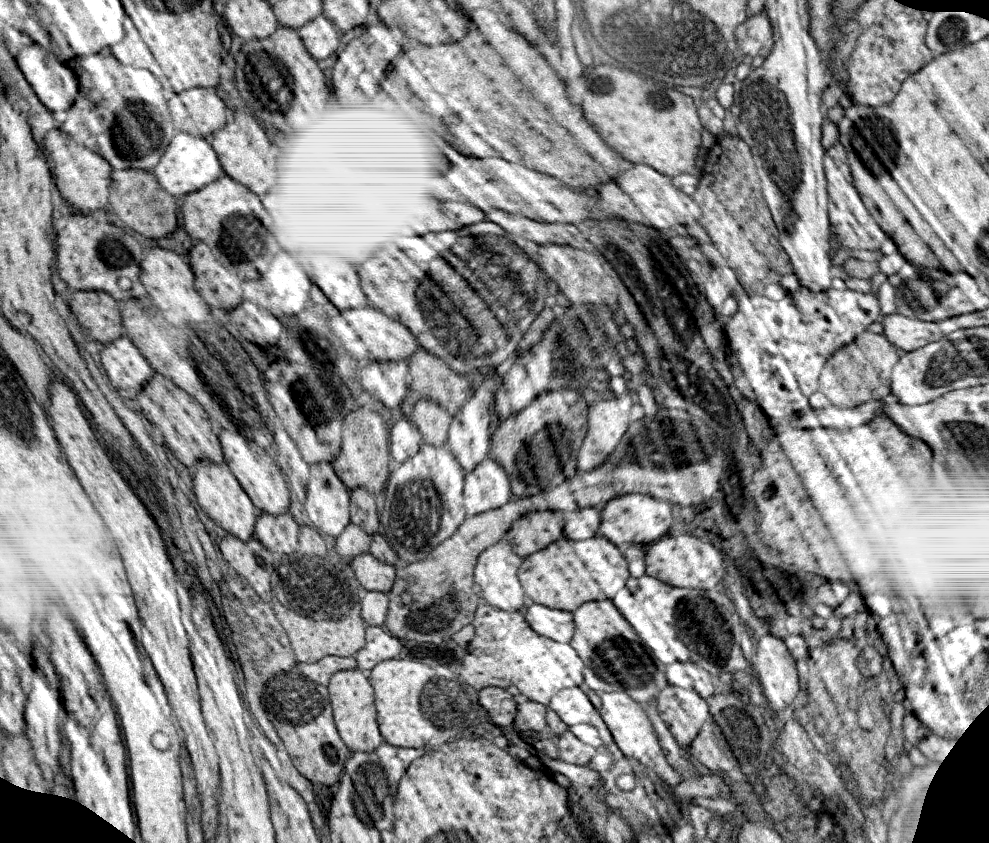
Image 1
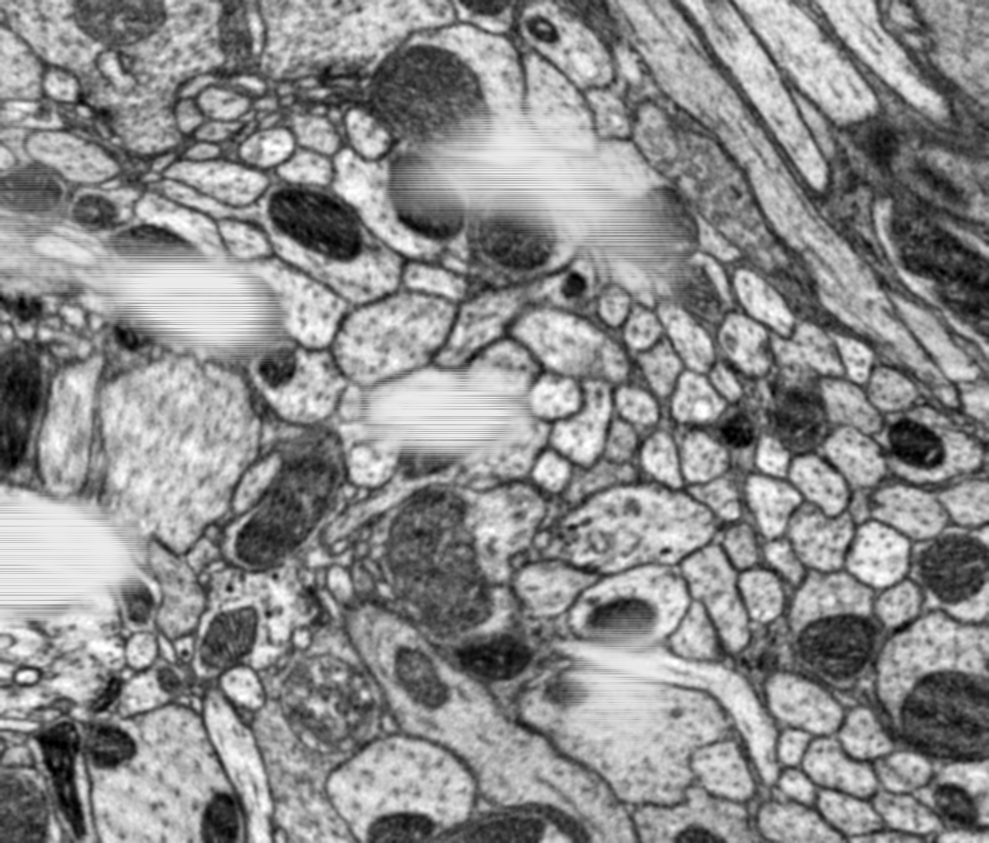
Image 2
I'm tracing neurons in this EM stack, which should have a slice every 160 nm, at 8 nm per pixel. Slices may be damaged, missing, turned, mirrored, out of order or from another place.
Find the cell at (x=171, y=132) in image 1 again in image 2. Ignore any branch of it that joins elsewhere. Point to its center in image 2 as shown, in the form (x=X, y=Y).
(x=974, y=571)

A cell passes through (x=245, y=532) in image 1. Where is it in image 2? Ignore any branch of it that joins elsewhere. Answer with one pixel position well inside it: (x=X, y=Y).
(x=759, y=300)

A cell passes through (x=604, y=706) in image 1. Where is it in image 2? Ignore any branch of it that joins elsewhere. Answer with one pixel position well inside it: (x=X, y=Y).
(x=225, y=178)

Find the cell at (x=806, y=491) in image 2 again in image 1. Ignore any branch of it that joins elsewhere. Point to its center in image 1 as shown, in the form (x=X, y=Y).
(x=221, y=287)

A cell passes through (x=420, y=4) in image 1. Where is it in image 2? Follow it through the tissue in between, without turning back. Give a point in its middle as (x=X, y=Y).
(x=720, y=768)

